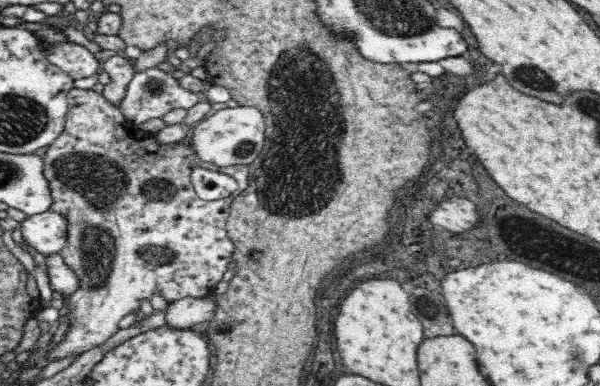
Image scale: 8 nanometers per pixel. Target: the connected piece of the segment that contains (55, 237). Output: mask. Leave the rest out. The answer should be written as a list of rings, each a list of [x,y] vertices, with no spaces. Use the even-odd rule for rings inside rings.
[[[46,211],[28,216],[21,222],[19,230],[24,241],[40,255],[54,255],[66,245],[67,223],[61,213]]]

